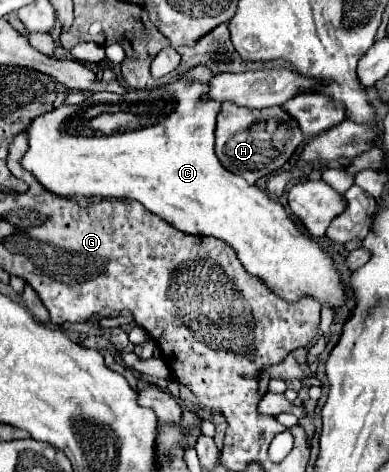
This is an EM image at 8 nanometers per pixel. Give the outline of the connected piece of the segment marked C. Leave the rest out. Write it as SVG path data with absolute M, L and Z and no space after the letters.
M173 81L173 83L167 83L159 89L153 89L151 93L145 91L145 95L151 95L151 99L161 99L163 95L167 97L167 117L163 115L163 119L159 119L155 125L149 125L149 127L139 127L139 129L133 129L133 131L123 131L123 133L113 133L113 135L81 135L77 133L77 125L79 125L79 107L75 105L67 105L67 103L61 103L59 107L55 107L53 111L45 113L45 115L39 115L35 117L27 129L23 131L25 137L27 137L27 151L23 153L21 157L21 167L25 171L29 171L37 181L39 185L43 185L43 189L47 189L49 193L53 195L59 195L59 197L103 197L103 199L123 199L123 201L139 201L147 211L159 215L161 219L165 219L169 225L173 225L175 229L179 231L185 231L189 235L213 235L221 241L227 241L239 255L241 263L245 265L245 269L261 279L265 279L265 283L275 291L279 293L281 297L287 297L287 301L297 301L297 297L303 297L303 295L311 295L315 297L317 301L323 301L327 303L329 307L339 307L341 305L341 297L343 297L343 287L339 283L341 275L339 271L335 269L331 257L319 247L317 241L309 239L307 235L303 235L297 225L291 221L291 215L285 211L285 207L279 203L279 201L273 201L265 191L261 191L259 187L255 185L247 185L241 177L229 173L219 161L217 161L217 155L215 155L215 117L219 113L219 107L221 103L215 103L215 101L201 101L201 95L207 93L207 83L195 83L195 81Z

